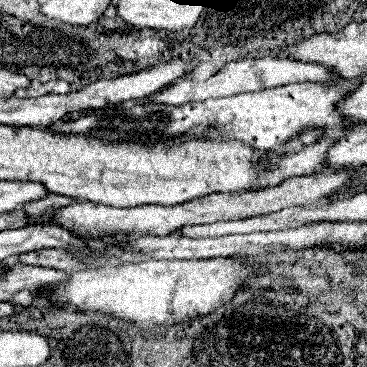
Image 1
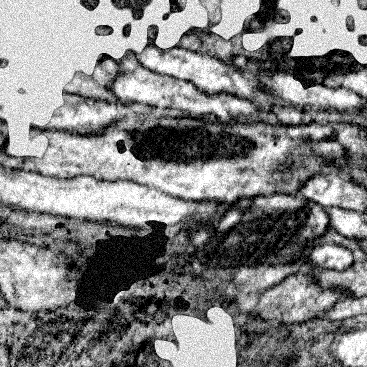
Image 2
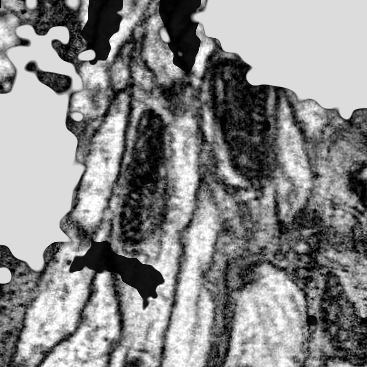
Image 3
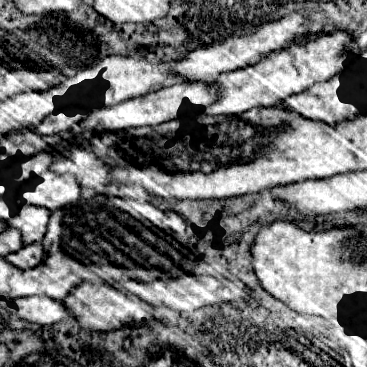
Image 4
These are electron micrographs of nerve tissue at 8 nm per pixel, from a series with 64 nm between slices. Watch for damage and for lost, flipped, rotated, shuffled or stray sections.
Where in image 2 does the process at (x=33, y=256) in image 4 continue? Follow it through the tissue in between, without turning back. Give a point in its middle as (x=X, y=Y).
(x=338, y=258)

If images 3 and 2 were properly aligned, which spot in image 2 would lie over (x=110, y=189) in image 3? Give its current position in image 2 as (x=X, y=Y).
(x=175, y=110)

